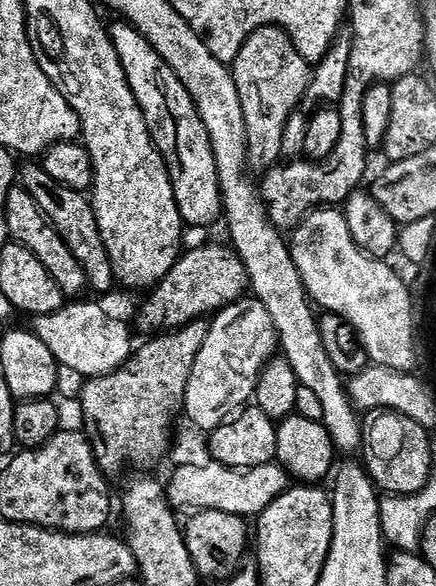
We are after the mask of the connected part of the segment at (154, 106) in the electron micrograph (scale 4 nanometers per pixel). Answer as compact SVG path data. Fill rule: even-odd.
M117 20L113 26L110 25L109 35L122 68L126 71L130 88L143 110L147 129L171 173L175 201L184 223L188 227L201 228L213 223L218 217L220 219L224 207L219 190L219 172L211 151L211 135L200 118L199 108L191 92L173 68L157 54L148 39L127 21Z

